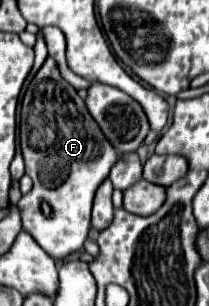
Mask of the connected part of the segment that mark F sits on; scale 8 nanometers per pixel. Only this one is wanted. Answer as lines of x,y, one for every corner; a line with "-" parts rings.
53,57
45,59
25,91
19,129
25,173
33,179
33,189
17,203
23,229
47,255
61,261
83,249
91,229
95,191
109,177
119,153
89,115
85,101
59,75

